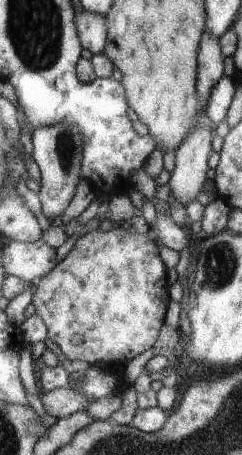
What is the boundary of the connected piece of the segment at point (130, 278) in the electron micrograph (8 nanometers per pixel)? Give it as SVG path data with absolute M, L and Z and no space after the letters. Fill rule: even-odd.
M116 226L110 231L100 229L93 230L83 235L70 250L68 255L59 262L46 276L35 281L33 287L32 303L36 309L36 314L46 323L49 341L53 341L55 345L61 348L69 363L74 361L85 361L87 363L129 363L143 351L147 351L149 347L153 347L157 336L159 335L161 325L163 325L163 317L167 311L167 303L169 303L169 295L167 295L167 267L163 265L161 257L159 257L159 249L157 245L147 237L147 234L130 233L121 226ZM74 335L81 335L83 343L81 345L73 345L71 338Z

